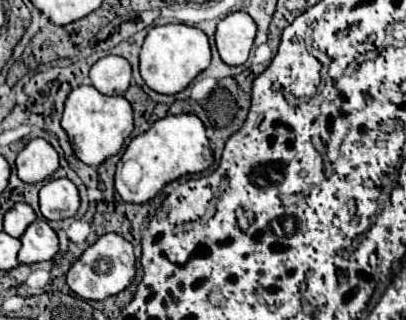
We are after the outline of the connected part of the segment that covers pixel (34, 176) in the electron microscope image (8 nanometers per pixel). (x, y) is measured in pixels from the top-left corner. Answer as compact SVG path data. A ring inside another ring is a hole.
M32 139L16 159L18 177L24 183L38 183L48 179L60 167L56 149L46 139Z

